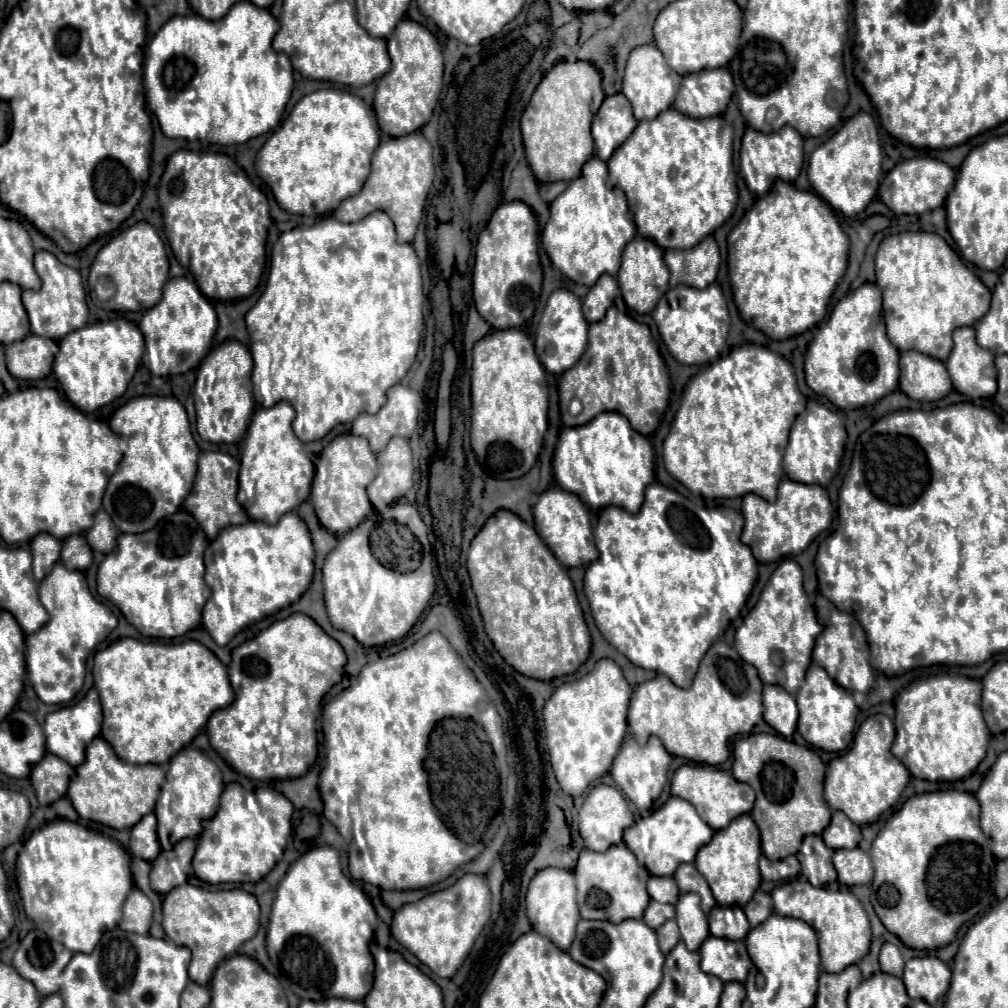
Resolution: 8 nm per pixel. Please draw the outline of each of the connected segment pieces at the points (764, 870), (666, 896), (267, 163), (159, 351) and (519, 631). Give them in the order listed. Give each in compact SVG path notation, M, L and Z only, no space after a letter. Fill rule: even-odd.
M762 856L760 858L760 874L764 880L770 880L770 882L794 878L800 874L800 862L796 856L788 856L788 858L778 860L778 862L772 862L766 856Z
M650 876L648 894L662 904L674 904L678 900L680 892L670 876Z
M328 88L316 90L304 96L290 116L280 124L278 130L266 140L256 156L256 172L258 176L270 186L276 202L290 214L304 214L304 216L323 216L338 208L338 204L360 192L362 184L370 174L370 158L380 143L380 132L372 110L356 96Z
M186 276L170 278L164 286L162 300L146 310L140 320L140 330L146 342L142 356L144 366L156 376L174 376L198 368L202 358L208 354L216 326L218 320L214 306L206 296L202 296L202 292L198 292L198 284Z
M498 510L474 536L466 568L472 580L472 590L478 600L486 634L494 642L494 648L500 652L500 656L514 670L536 680L552 680L556 676L572 674L588 658L590 634L582 610L578 606L574 586L568 578L568 572L560 566L550 548L542 542L534 526L526 524L510 510Z

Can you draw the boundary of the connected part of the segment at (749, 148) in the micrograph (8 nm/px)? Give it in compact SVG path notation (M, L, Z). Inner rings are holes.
M784 126L774 134L764 134L754 128L748 128L744 138L742 138L742 148L740 148L740 174L746 180L750 192L756 196L764 196L776 180L784 182L794 182L800 174L802 168L802 136L790 128Z

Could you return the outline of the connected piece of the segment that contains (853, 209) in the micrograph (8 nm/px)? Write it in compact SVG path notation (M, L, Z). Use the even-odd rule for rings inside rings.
M858 112L848 118L842 128L824 144L820 144L808 164L808 180L816 194L820 194L836 212L844 216L858 216L876 196L882 174L882 148L876 122L870 114Z

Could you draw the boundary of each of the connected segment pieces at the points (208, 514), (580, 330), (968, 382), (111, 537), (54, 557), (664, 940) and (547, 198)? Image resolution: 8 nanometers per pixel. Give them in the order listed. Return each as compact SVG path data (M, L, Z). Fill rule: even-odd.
M202 451L198 458L196 482L188 498L184 500L184 508L198 520L202 530L210 540L218 536L218 532L230 524L246 524L250 518L244 508L236 500L238 492L238 460L221 451Z
M554 290L548 298L534 339L535 352L542 360L542 366L546 368L546 372L552 374L566 372L580 360L582 352L586 350L586 342L588 342L588 322L582 314L582 302L568 290Z
M974 328L954 330L954 348L946 360L954 388L968 398L988 398L996 394L994 354L976 344Z
M98 510L94 516L92 528L86 532L86 540L92 546L92 550L104 552L104 554L112 552L116 548L116 536L118 536L118 528L110 520L110 516L106 516L104 510Z
M40 532L38 536L32 538L30 552L32 552L32 558L34 558L34 578L38 582L60 560L60 548L62 548L62 542L58 538L46 534L46 532Z
M666 920L666 924L662 924L658 930L658 946L664 954L670 952L670 948L674 948L674 944L680 940L680 932L678 932L678 924L676 920Z
M550 182L550 184L540 184L540 196L546 204L550 204L560 192L566 190L566 182Z

